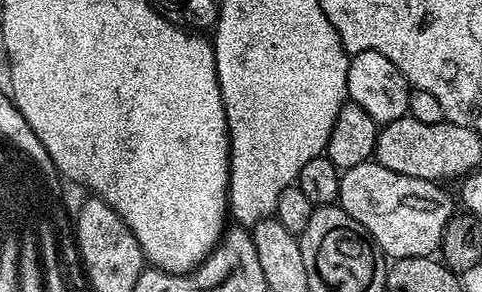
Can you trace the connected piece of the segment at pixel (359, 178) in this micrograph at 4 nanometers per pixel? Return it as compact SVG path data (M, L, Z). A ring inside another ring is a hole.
M369 162L343 169L340 177L339 207L361 224L381 253L393 261L415 256L432 256L442 242L442 234L454 215L454 196L434 180L410 178Z

